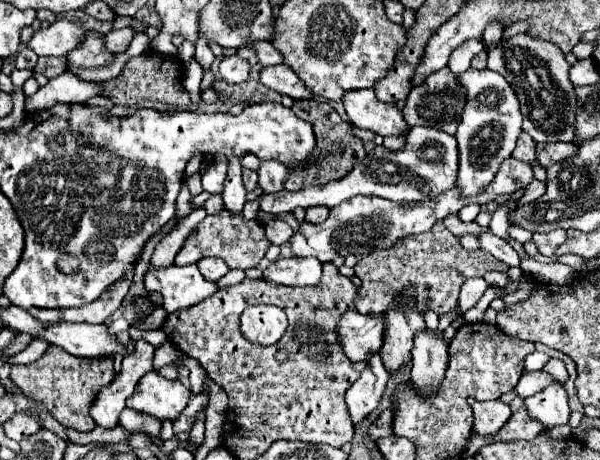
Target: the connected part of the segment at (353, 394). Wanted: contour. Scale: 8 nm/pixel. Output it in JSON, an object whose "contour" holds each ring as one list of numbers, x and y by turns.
{"contour":[[370,355,366,363,368,367,360,373,360,379,346,391,348,415,354,427,358,427,378,407,390,379,380,355]]}

